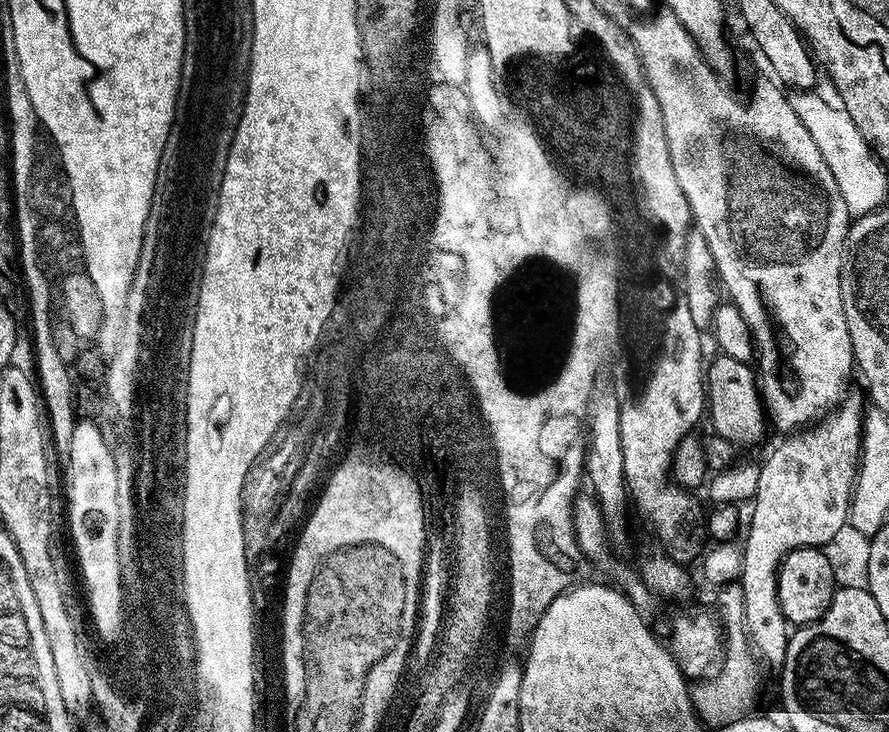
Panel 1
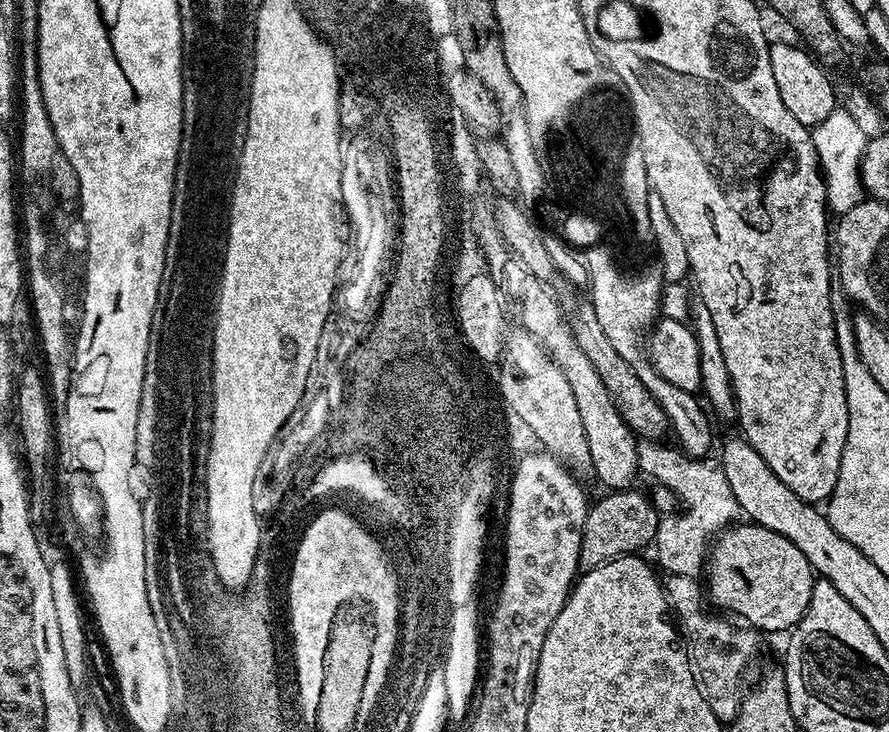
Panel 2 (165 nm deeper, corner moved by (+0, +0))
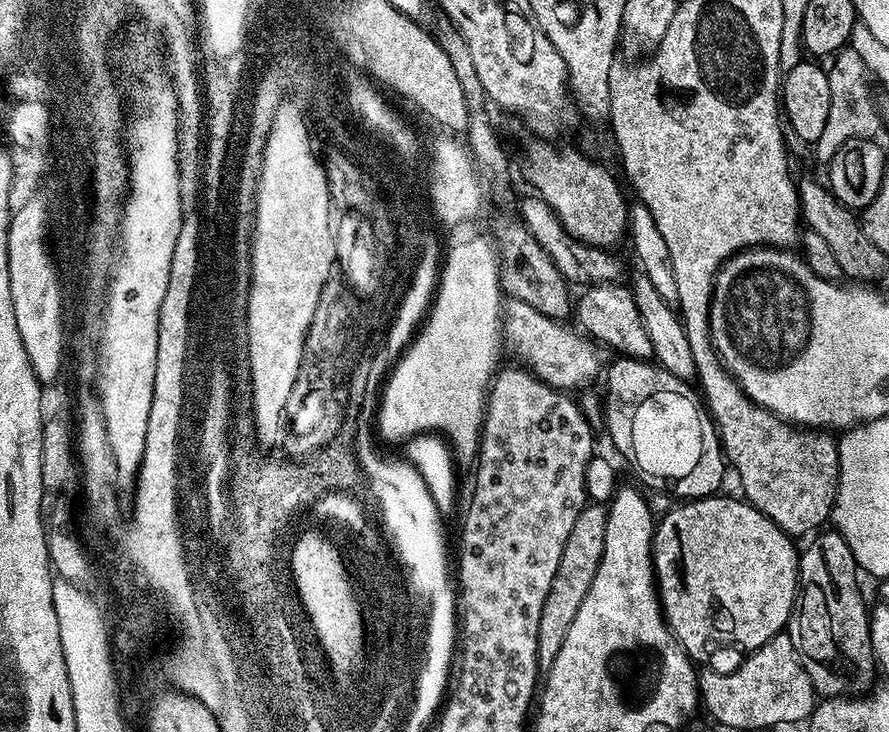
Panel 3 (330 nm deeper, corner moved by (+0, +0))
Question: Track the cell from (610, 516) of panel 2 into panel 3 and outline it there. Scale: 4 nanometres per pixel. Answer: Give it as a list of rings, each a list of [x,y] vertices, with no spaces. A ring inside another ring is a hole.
[[[589,503],[578,514],[570,530],[570,538],[566,538],[566,546],[562,546],[558,571],[554,573],[554,582],[550,582],[550,594],[546,594],[542,618],[538,618],[538,662],[541,669],[551,667],[558,650],[562,650],[562,642],[566,642],[566,634],[570,631],[570,622],[574,622],[578,606],[582,606],[582,598],[586,598],[590,582],[594,582],[594,574],[602,562],[605,519],[605,509],[599,503]]]

